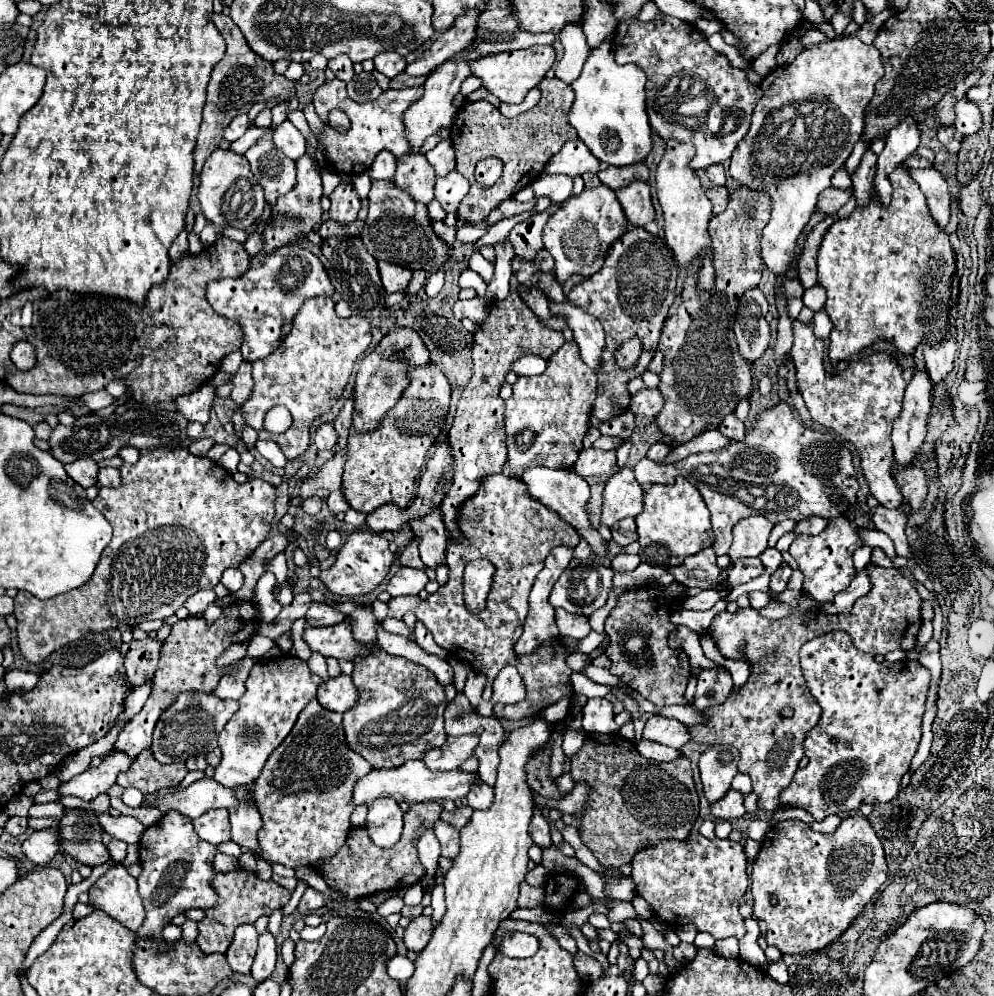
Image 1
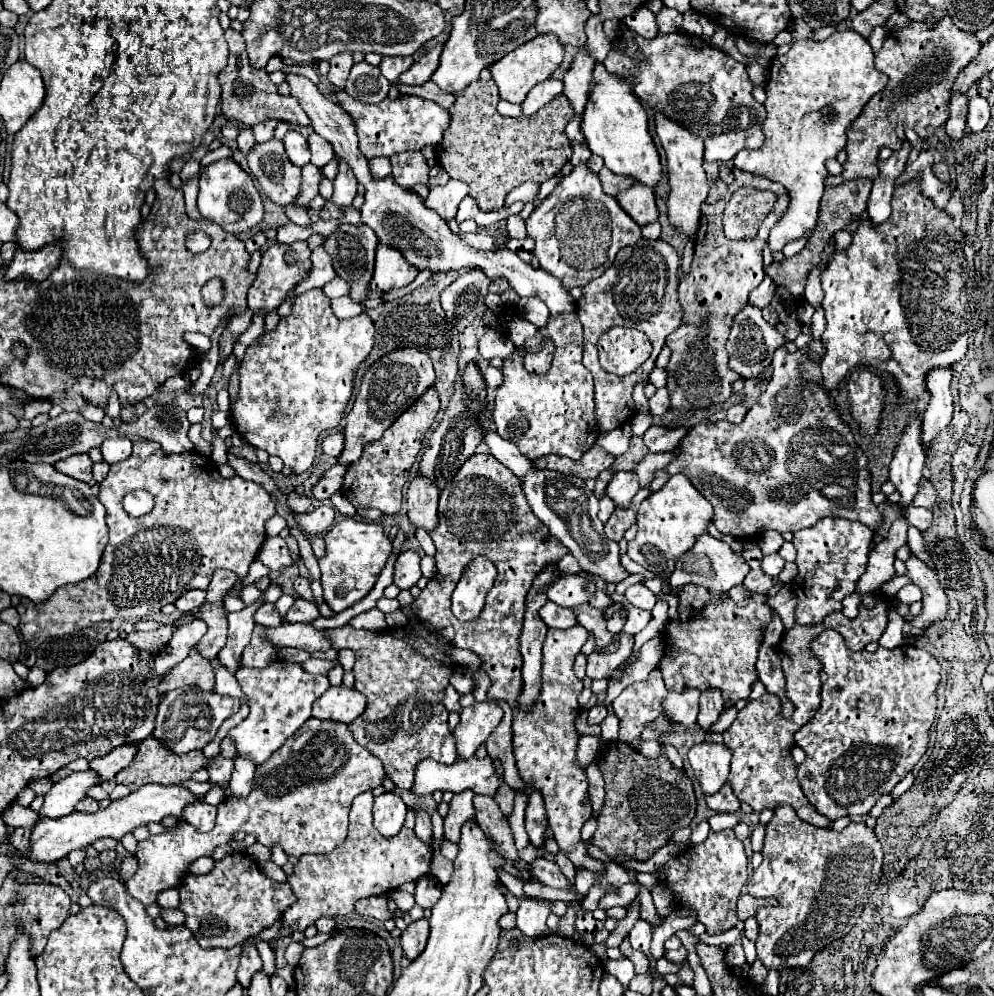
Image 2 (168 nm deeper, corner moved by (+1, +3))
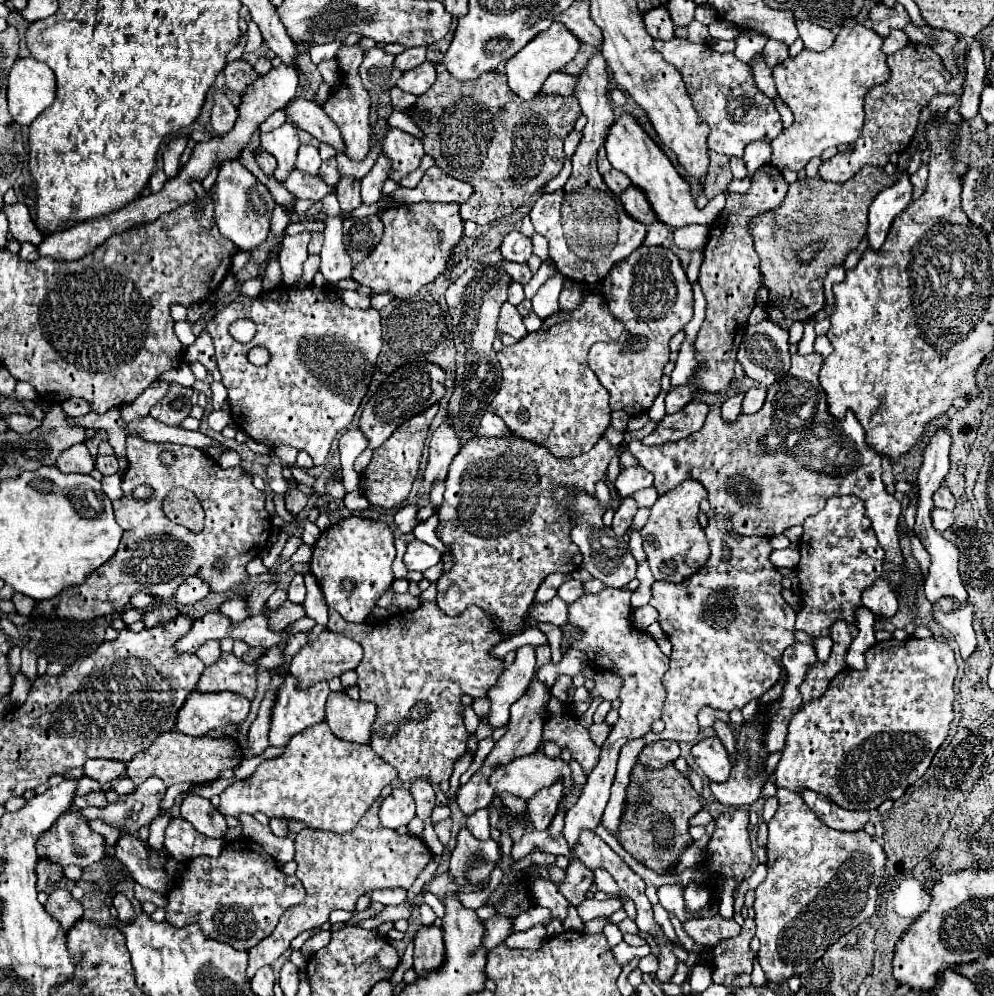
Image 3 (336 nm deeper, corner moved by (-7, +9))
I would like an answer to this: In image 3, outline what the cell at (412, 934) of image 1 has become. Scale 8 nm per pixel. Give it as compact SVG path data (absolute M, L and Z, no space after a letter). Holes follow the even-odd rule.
M424 926L414 938L414 970L418 976L430 974L444 964L444 940L438 926Z

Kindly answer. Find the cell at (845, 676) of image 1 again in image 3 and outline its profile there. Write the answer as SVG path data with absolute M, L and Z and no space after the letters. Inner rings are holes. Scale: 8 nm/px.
M906 638L902 642L898 640L886 640L886 642L876 642L872 646L872 650L868 650L866 654L866 670L864 672L856 672L856 670L842 670L838 672L832 682L828 684L828 690L816 698L810 700L802 706L800 714L796 714L796 718L792 718L790 726L788 726L788 742L786 748L782 752L782 760L778 762L774 774L776 774L776 786L778 788L788 788L788 790L814 790L824 794L826 798L830 798L832 802L836 802L840 808L846 810L872 810L876 808L882 800L900 800L902 794L908 790L908 786L912 786L914 782L918 782L926 770L930 768L930 762L936 754L936 750L940 748L940 744L946 740L948 732L950 732L950 722L954 720L954 678L958 674L958 666L954 660L954 650L940 640L928 638L928 640L920 640L920 638Z

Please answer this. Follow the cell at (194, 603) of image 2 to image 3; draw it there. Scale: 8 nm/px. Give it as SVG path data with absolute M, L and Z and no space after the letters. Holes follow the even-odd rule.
M190 576L190 578L186 578L186 580L178 586L174 598L176 598L176 602L182 604L182 606L192 606L192 604L196 604L198 600L202 600L208 592L210 592L210 584L208 584L206 580L196 578L196 576Z

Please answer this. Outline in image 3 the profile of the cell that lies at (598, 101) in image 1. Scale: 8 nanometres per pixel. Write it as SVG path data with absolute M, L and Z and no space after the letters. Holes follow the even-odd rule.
M624 114L622 118L616 120L616 124L610 128L610 132L606 136L604 148L606 148L610 164L616 170L624 172L630 178L630 182L644 192L656 218L662 224L666 224L670 228L682 228L688 224L704 224L704 222L716 220L722 212L726 201L725 193L710 200L704 210L698 210L694 204L692 192L690 192L690 184L678 174L678 170L672 166L668 156L658 148L658 144L640 128L640 124L636 122L634 116Z

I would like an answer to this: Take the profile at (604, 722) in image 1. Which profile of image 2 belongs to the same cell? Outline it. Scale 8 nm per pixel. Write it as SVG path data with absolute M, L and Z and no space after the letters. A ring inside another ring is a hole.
M598 704L594 708L588 710L588 724L600 724L604 718L606 718L606 706L604 704Z

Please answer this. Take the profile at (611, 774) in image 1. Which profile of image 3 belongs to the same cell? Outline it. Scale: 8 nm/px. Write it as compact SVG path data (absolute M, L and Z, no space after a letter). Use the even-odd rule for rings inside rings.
M634 766L628 793L620 824L620 844L640 864L648 866L656 874L672 874L670 870L680 860L680 854L692 844L688 820L702 808L700 796L674 766L668 766L668 770L650 770L644 766ZM642 791L652 794L650 804L640 801L639 794Z

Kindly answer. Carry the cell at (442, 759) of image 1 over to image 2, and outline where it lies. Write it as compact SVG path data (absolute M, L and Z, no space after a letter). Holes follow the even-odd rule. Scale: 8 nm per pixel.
M496 700L474 702L472 706L462 708L460 722L454 728L458 760L474 756L478 746L486 742L486 738L500 724L500 720L502 720L502 710L498 708Z

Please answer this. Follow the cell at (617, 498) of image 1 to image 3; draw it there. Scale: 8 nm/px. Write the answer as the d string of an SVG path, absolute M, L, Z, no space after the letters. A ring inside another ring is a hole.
M642 466L624 468L624 470L620 470L620 474L616 478L616 490L622 498L626 498L626 496L632 496L636 490L652 486L652 482L654 482L654 476L648 470L644 470Z

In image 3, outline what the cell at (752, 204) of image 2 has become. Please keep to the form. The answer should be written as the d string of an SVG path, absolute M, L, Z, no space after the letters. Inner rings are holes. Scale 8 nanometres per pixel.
M918 132L914 142L914 146L910 146L906 152L900 154L900 164L896 168L896 174L886 174L884 168L878 168L878 166L864 166L856 176L852 176L848 182L844 184L834 184L834 182L826 182L822 178L806 178L806 180L796 180L794 184L790 184L790 190L782 202L782 206L778 210L772 210L768 214L760 214L756 216L752 222L750 222L750 234L754 238L754 246L756 246L756 252L762 260L760 264L760 270L762 270L762 286L768 288L768 296L770 296L770 304L766 308L768 312L768 320L772 320L774 324L778 324L780 328L788 330L792 326L792 322L800 320L800 322L806 322L810 318L814 318L822 308L824 308L824 278L828 274L828 270L832 266L838 266L838 264L844 264L844 258L854 252L860 244L860 240L864 238L866 234L866 228L868 228L868 208L872 204L872 200L876 198L878 192L882 192L884 188L892 186L902 172L906 172L908 168L908 162L912 158L914 152L924 152L928 148L928 142L926 142L926 136L924 132ZM808 242L822 242L824 248L820 250L818 258L810 264L802 264L802 262L796 262L796 250L800 250L802 244L808 244Z

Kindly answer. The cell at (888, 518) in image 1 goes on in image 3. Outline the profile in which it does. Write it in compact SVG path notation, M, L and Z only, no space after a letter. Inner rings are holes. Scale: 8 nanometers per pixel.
M934 606L934 618L954 634L960 646L960 656L968 660L970 654L976 650L976 634L972 630L972 606L960 606L956 610L940 610L940 606Z

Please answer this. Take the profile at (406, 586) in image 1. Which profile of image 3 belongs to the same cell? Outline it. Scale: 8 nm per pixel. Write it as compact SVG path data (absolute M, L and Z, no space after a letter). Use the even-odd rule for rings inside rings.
M412 540L408 544L408 550L404 554L404 564L408 570L418 570L418 572L424 572L432 566L436 566L442 558L442 552L428 546L426 542L420 542L420 540Z

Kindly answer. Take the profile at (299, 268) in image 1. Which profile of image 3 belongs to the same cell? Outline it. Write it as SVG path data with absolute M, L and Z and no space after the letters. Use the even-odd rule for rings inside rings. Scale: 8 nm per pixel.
M300 232L294 236L286 236L282 242L278 258L284 272L282 282L286 286L292 286L302 278L302 264L308 258L308 252L306 252L308 240L310 240L310 232Z

